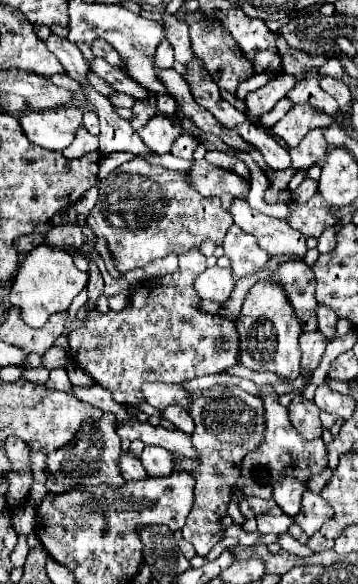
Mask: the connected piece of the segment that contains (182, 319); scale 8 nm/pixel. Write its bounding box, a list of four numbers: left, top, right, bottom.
[68,251,238,405]

